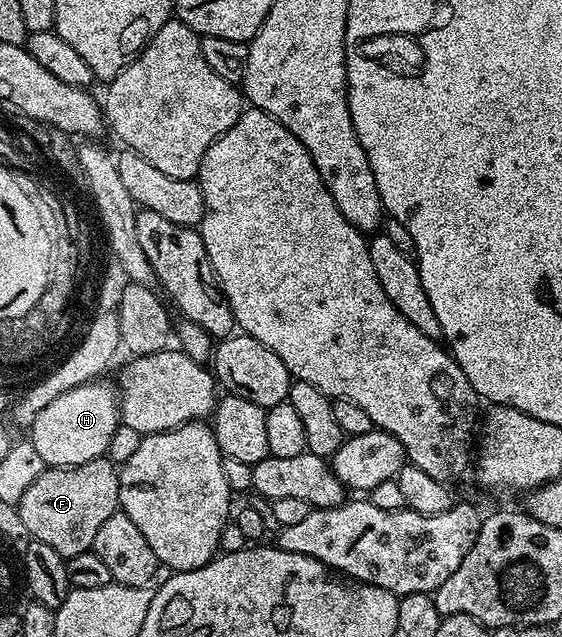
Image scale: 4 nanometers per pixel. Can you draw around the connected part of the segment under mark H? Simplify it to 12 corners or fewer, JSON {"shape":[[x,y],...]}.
{"shape":[[100,380],[35,415],[28,440],[46,466],[109,452],[119,401]]}

